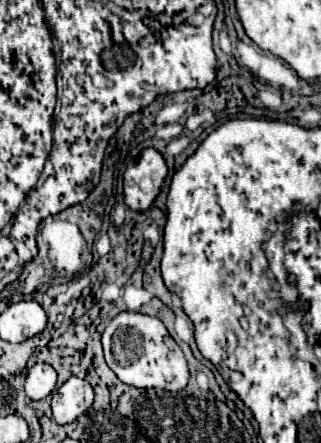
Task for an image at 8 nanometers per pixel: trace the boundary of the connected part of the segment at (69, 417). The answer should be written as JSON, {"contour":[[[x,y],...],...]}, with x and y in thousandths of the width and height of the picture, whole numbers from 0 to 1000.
{"contour":[[[215,851],[178,887],[165,887],[159,923],[165,923],[165,946],[184,959],[227,955],[246,937],[259,937],[290,910],[290,878],[271,860],[246,851]]]}

